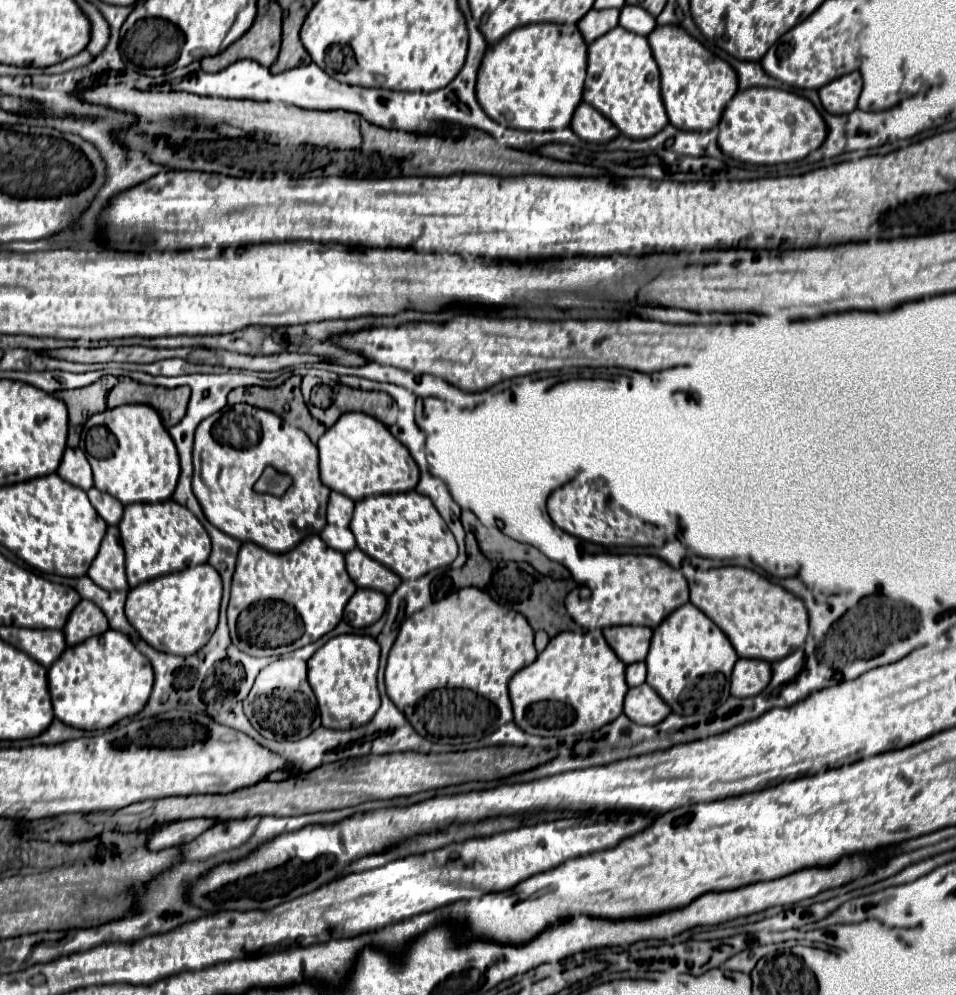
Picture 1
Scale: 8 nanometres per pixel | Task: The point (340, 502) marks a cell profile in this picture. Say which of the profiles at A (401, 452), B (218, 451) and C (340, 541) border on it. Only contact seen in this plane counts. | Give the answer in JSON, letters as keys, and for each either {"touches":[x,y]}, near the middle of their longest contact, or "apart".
{"A":{"touches":[344,495]},"B":{"touches":[326,508]},"C":{"touches":[338,525]}}

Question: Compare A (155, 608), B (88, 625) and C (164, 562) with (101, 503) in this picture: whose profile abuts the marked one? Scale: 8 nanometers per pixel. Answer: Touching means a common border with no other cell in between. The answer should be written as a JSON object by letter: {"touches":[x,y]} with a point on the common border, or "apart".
{"A":"apart","B":"apart","C":{"touches":[122,514]}}

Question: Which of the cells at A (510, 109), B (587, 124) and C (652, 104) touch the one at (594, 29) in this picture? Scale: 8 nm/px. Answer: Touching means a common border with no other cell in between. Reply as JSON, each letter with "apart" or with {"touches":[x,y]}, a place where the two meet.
{"A":{"touches":[582,34]},"B":"apart","C":{"touches":[602,34]}}

